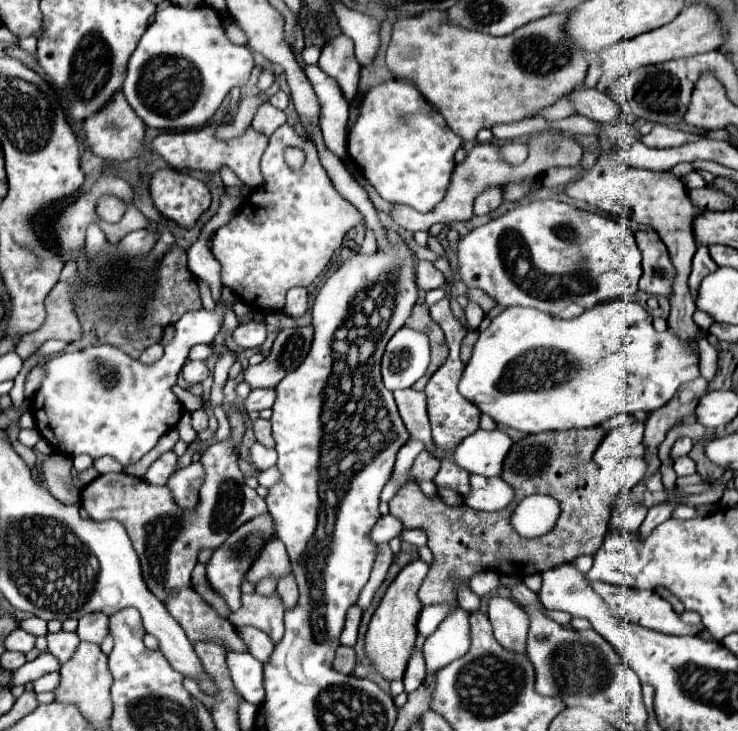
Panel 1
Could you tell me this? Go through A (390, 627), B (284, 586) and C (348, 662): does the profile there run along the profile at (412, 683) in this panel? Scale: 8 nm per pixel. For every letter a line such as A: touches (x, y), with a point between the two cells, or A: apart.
A: touches (407, 663)
B: apart
C: apart

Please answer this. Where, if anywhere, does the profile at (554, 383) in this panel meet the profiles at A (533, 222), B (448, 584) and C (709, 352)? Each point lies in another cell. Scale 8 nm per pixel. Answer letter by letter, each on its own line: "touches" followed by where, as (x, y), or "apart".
A: touches (557, 316)
B: touches (561, 430)
C: touches (698, 361)

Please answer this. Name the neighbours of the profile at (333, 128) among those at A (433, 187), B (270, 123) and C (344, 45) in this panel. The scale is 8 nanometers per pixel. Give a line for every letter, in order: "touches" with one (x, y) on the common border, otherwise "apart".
A: touches (346, 144)
B: apart
C: touches (334, 80)

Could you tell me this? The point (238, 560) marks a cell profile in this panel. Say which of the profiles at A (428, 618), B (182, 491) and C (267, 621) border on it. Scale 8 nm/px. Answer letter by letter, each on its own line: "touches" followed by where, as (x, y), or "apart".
A: apart
B: apart
C: touches (240, 605)

